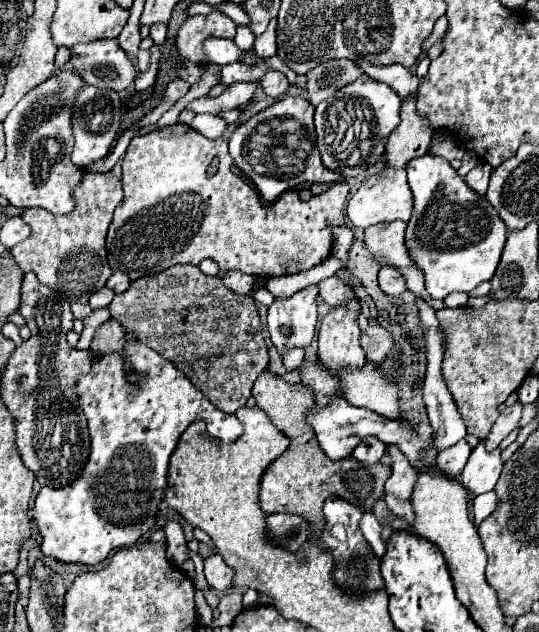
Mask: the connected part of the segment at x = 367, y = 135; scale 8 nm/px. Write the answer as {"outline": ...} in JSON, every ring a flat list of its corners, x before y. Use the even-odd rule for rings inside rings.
{"outline":[[364,78,342,86,328,100,320,102,316,106,314,122,324,166,348,178,352,172,366,172,376,164,390,132,400,124,400,104,400,96,390,86]]}

